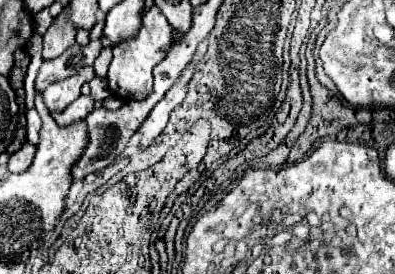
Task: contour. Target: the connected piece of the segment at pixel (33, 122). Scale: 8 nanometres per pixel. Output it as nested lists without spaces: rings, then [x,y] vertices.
[[[29,109],[27,113],[27,141],[37,145],[39,143],[39,129],[41,129],[41,119],[35,109]]]

